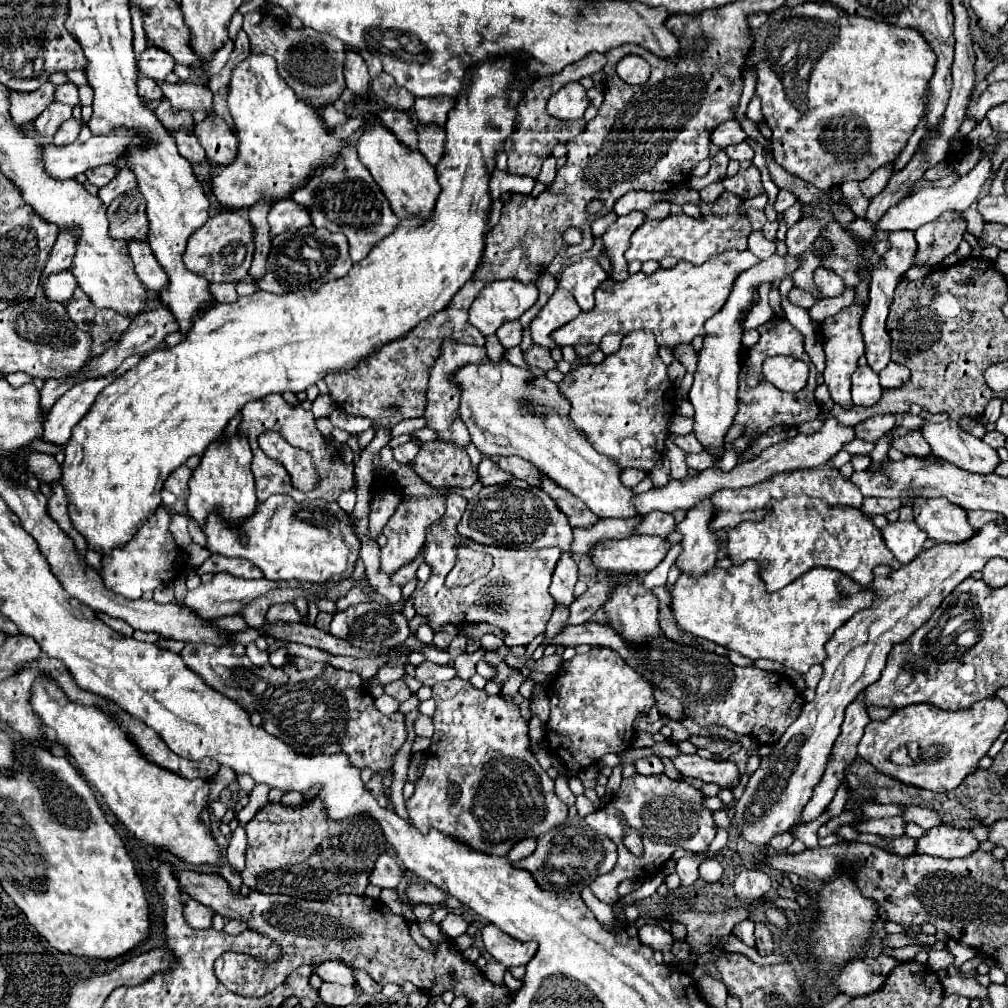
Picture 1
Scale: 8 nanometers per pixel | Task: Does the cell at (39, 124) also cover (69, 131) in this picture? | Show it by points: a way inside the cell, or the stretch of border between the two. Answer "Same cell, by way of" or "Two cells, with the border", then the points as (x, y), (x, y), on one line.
Two cells, with the border (53, 137), (56, 135), (56, 132), (58, 132), (58, 130), (60, 129), (60, 126), (64, 122), (66, 122), (66, 120), (69, 120), (72, 117)

